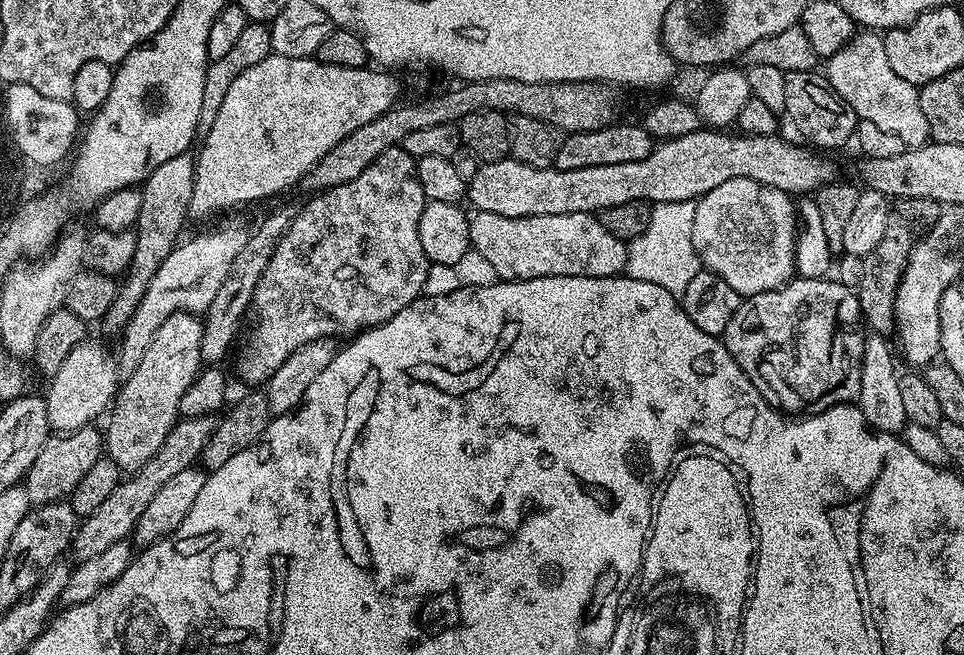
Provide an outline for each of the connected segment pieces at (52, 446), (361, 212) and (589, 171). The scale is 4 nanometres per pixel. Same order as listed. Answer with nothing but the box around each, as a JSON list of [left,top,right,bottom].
[[22,426,106,505],[238,146,430,386],[466,126,837,218]]

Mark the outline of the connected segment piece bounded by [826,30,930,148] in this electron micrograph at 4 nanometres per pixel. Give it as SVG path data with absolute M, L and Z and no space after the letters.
M860 30L838 54L827 57L826 75L830 86L850 105L860 120L874 122L881 130L898 134L905 148L921 148L929 143L926 114L922 114L920 88L906 82L891 68L883 35L876 30Z

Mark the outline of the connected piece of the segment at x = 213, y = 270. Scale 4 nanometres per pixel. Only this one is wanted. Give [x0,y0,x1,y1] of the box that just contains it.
[118,224,249,373]

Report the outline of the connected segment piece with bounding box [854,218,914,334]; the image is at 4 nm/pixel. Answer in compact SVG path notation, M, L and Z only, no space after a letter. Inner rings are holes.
M899 218L889 219L882 242L862 258L860 285L855 285L856 297L860 300L860 314L867 327L876 334L892 334L896 331L896 295L900 276L906 270L906 262L912 253L913 229Z

